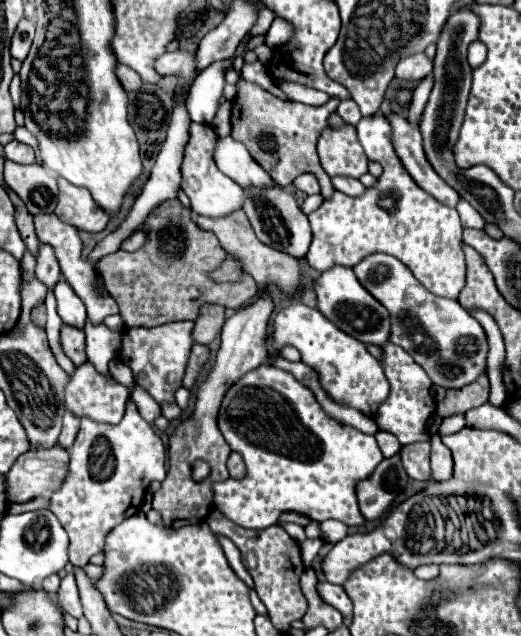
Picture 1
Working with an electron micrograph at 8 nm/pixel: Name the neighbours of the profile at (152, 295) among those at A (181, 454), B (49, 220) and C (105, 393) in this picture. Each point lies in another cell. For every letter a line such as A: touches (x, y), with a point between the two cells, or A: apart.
A: touches (248, 304)
B: touches (106, 288)
C: apart

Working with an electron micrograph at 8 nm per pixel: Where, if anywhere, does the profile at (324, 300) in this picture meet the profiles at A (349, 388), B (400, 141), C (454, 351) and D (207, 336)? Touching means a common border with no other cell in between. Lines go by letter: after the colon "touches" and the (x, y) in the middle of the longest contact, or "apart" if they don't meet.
A: touches (339, 327)
B: apart
C: touches (376, 299)
D: apart

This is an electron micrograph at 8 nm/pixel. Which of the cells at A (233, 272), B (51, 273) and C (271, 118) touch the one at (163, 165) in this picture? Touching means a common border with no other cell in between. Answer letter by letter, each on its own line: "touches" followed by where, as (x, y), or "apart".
A: apart
B: apart
C: apart

